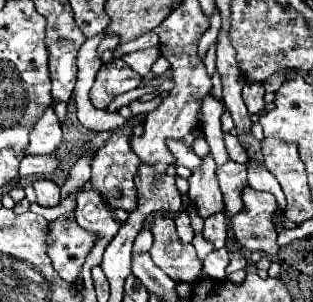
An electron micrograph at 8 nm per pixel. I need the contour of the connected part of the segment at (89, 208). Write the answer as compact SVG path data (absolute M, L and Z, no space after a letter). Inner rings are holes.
M85 188L77 194L77 224L85 230L97 232L97 240L101 238L113 238L119 230L119 222L113 218L111 208L105 204L105 200L91 188Z

